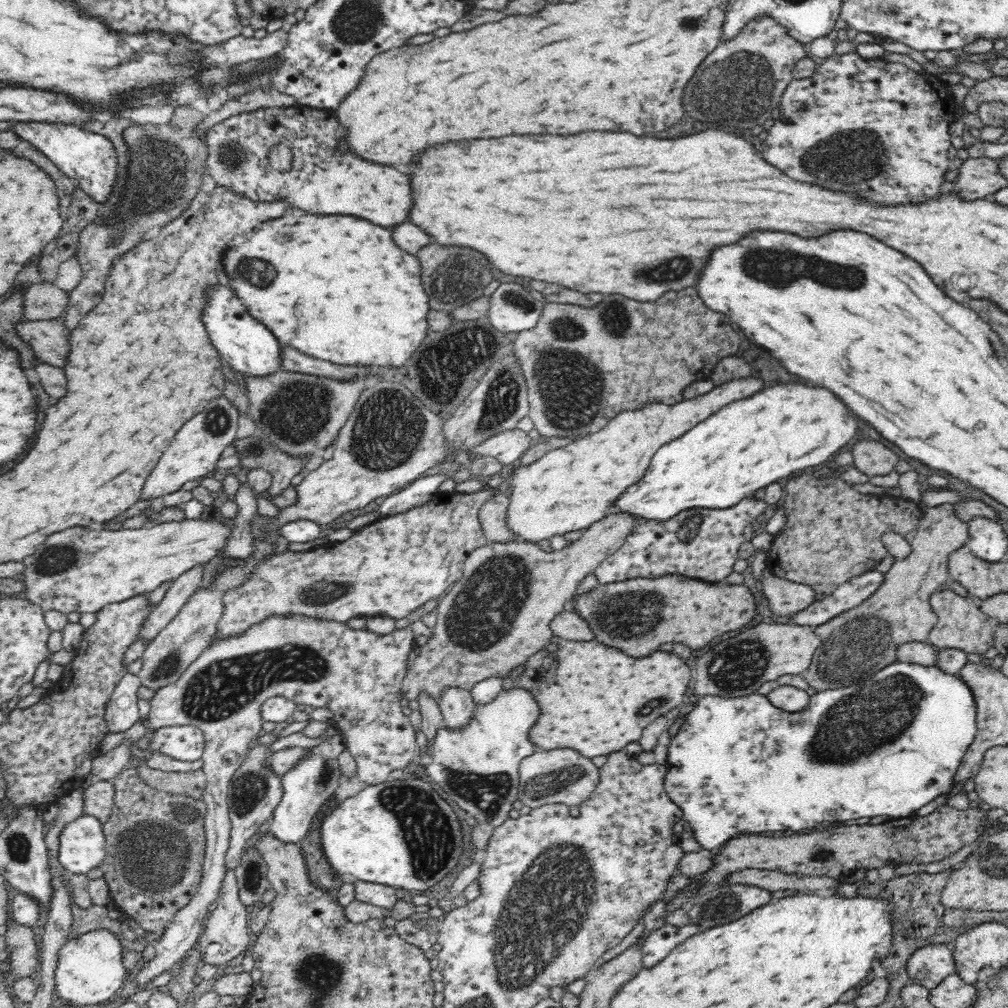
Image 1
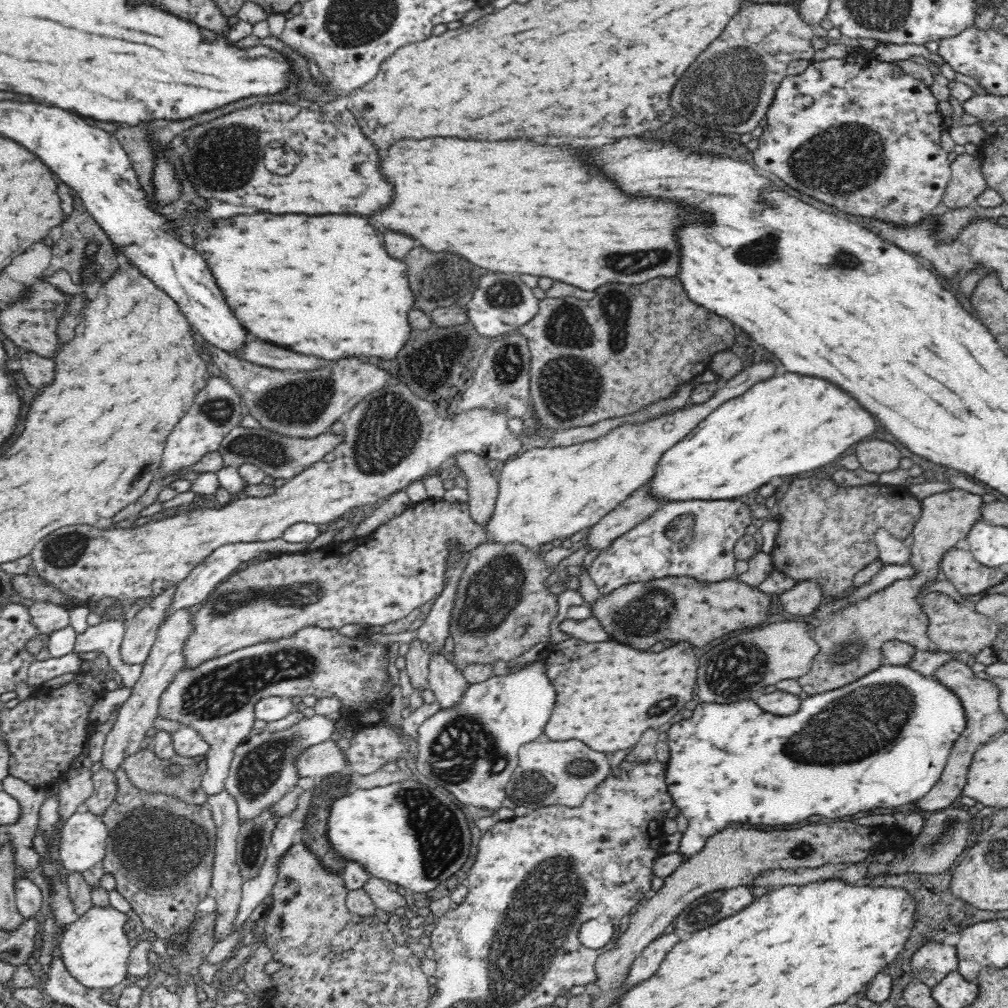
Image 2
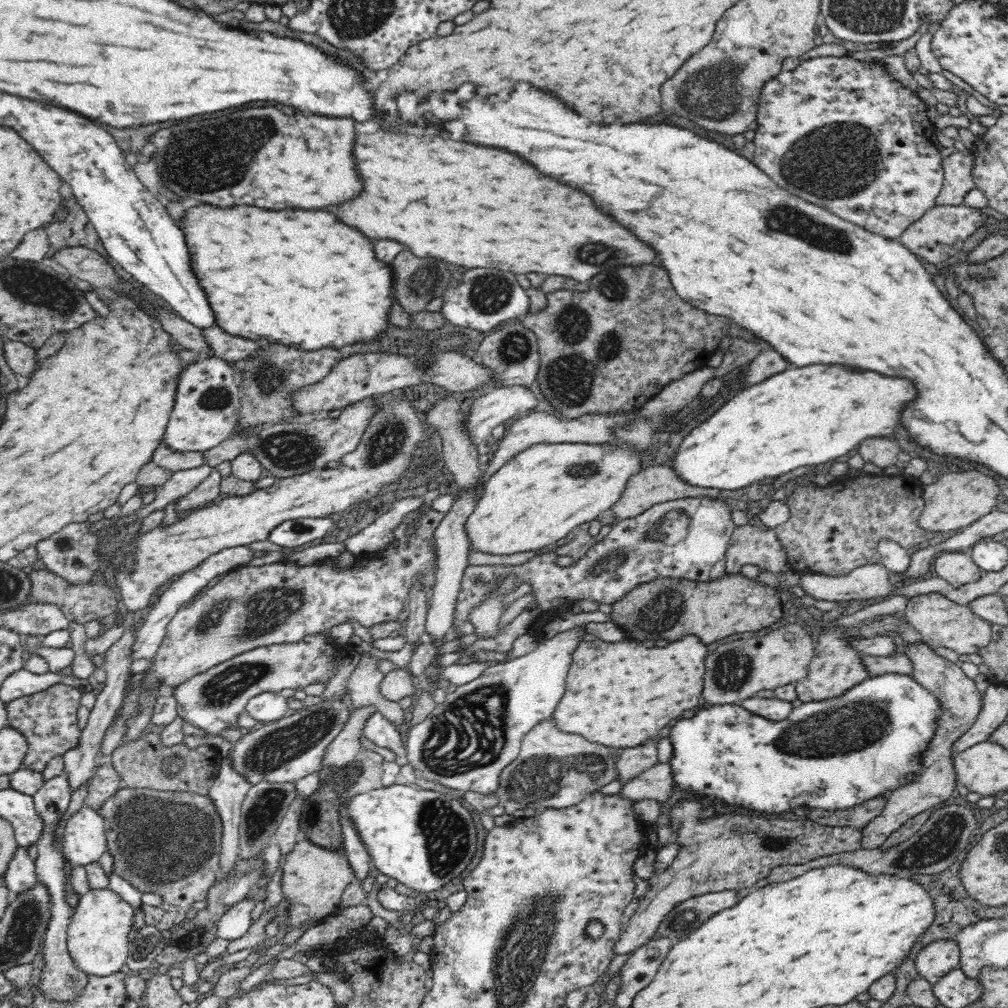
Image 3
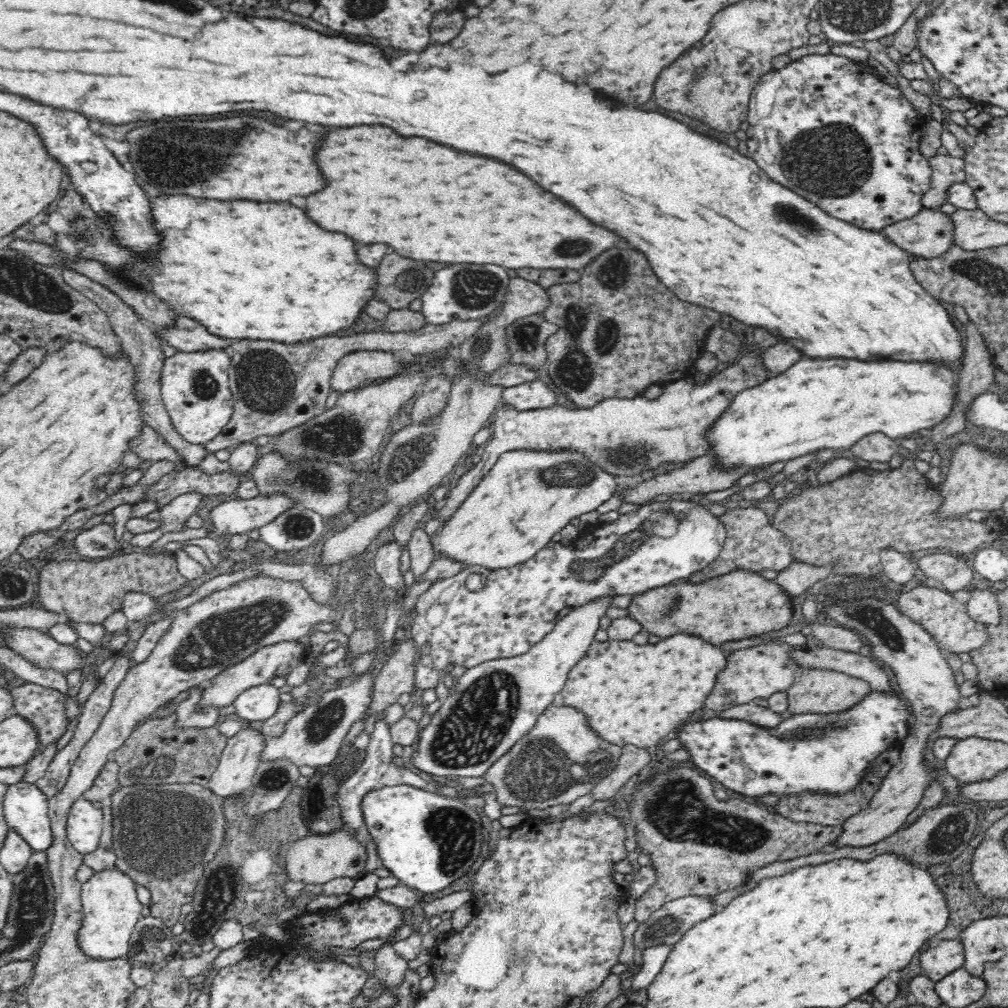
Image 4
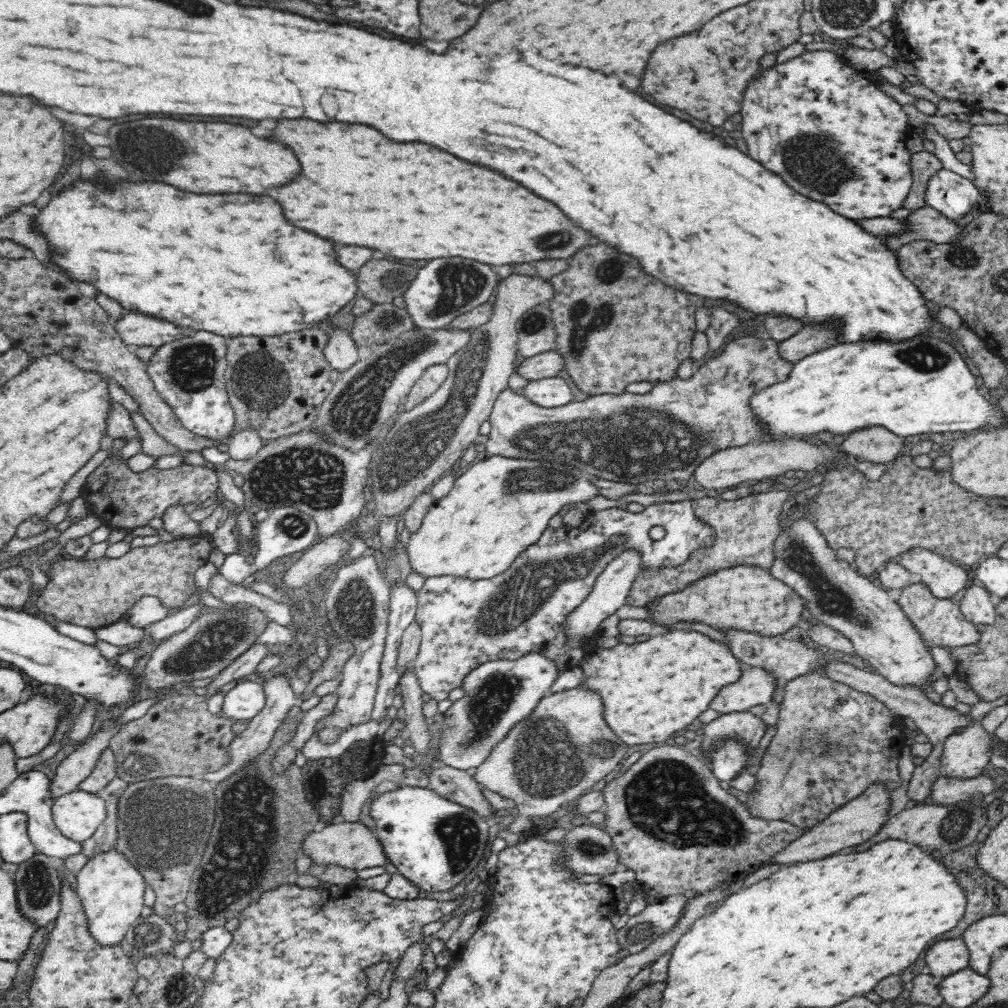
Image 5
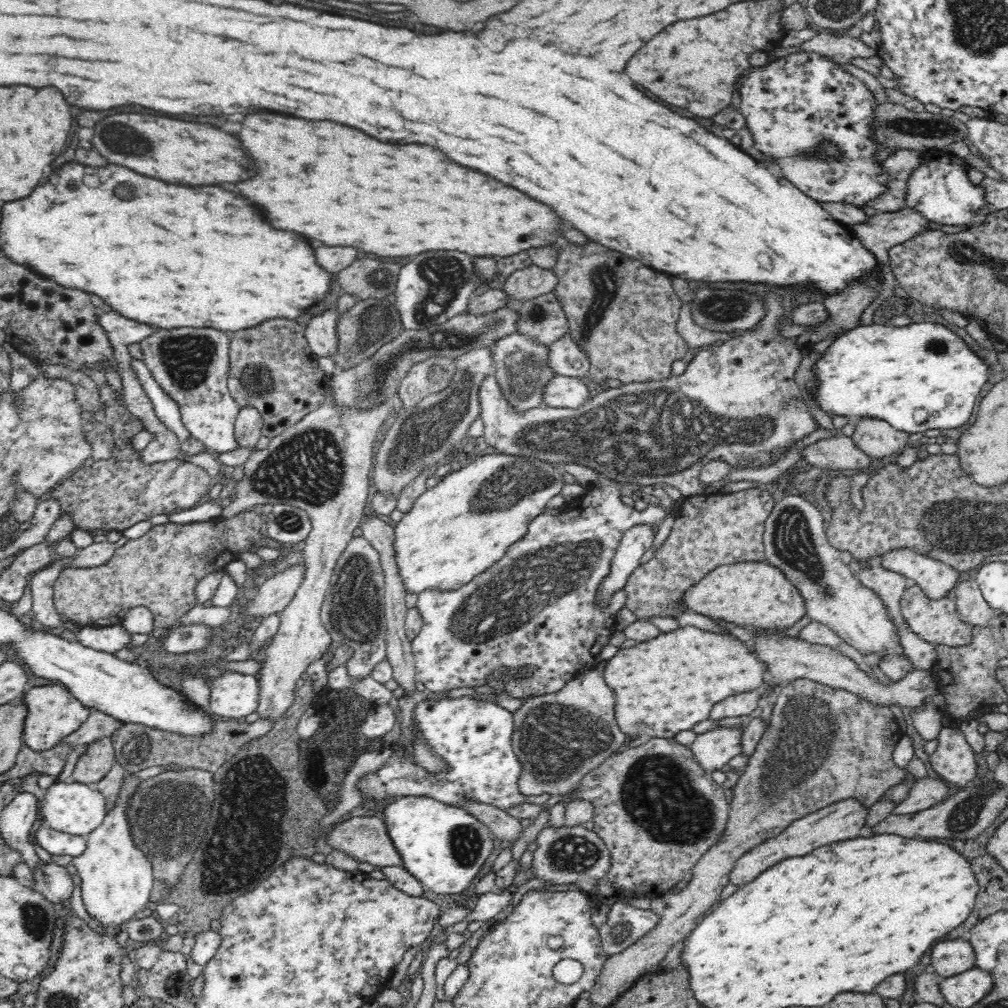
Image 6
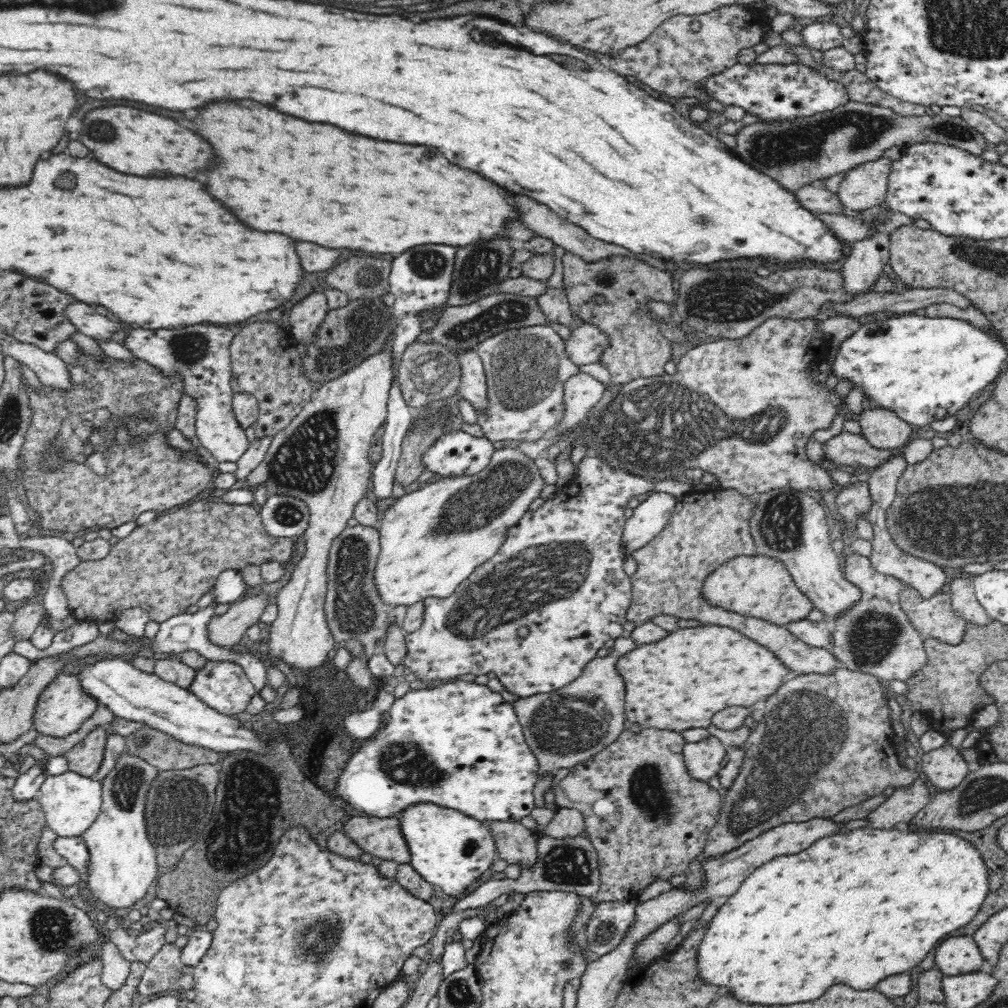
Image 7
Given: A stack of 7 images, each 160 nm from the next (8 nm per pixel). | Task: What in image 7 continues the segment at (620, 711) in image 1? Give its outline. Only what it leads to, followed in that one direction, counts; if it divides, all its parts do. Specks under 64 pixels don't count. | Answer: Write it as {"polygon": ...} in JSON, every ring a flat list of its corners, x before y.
{"polygon":[[698,626,670,632,658,642,650,642,640,648,637,646,622,654,616,660,616,672,626,684,626,719,640,724,643,729,660,728,674,732,706,728,710,726,712,716,726,706,752,706,760,700,766,700,792,675,774,654,726,626]]}

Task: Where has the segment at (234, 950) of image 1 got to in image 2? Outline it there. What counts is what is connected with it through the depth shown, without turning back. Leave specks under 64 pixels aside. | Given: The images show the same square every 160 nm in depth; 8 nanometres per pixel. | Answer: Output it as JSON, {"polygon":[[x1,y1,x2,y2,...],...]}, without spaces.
{"polygon":[[224,789,221,793,207,798,206,805,214,817,217,837,215,842,215,859,212,862,211,894,216,899,216,918,214,918,214,944,236,932,235,916,242,902,244,880,237,864,237,837,239,836,238,807,232,795]]}

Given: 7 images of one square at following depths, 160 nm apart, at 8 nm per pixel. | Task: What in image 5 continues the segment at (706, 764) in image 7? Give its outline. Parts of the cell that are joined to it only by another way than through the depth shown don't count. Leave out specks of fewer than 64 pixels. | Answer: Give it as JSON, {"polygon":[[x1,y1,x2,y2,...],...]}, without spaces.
{"polygon":[[747,710,724,714,704,726,701,749,710,750,712,746,728,738,743,740,749,746,758,746,767,728,761,716,754,715]]}

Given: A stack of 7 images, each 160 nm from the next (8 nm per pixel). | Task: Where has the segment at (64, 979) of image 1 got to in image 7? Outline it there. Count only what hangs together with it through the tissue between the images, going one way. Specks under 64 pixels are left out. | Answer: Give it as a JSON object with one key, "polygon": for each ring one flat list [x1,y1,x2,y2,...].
{"polygon":[[125,750,114,770,101,782,101,813,89,830,81,835,90,854,85,887,96,901,110,909,128,910,135,907,146,897,157,878,156,852,148,839,144,820,146,794,157,774,154,766]]}

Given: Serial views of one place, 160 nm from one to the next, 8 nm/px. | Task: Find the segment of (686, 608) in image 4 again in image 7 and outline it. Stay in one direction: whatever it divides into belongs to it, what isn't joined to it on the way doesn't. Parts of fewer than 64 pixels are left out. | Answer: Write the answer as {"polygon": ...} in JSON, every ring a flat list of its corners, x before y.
{"polygon":[[762,555,740,556,719,566,702,584,702,597,724,610,762,618,779,626,799,622,813,609,810,599,795,585,786,566,775,558]]}

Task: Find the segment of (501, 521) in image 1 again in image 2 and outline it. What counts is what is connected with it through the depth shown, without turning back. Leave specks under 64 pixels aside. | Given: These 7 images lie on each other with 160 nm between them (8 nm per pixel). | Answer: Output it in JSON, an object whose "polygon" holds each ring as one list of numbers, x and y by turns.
{"polygon":[[470,453,457,454,457,470,462,470,468,479,469,509,471,517,480,525,488,524,492,518,498,494,499,483,486,465,487,459]]}

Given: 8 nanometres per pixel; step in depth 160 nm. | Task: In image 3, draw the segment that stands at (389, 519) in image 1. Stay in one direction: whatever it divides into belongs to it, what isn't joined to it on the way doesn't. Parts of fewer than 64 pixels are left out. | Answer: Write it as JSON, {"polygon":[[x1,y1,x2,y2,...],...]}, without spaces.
{"polygon":[[420,508,420,510,406,512,402,516,402,520,395,522,392,532,394,538,384,550,354,555,352,564,347,568,340,567,335,561,337,557,334,557,324,558,324,560,303,566,289,560,288,562,280,560,261,566,248,564,224,574,209,588,206,588,204,593,194,599,191,604,182,607,172,618,172,622,168,624,166,636,162,639,144,682,134,688,128,696,123,697,123,708,118,720,113,722,105,732,99,763,108,760,112,752,119,747,120,738,125,732,124,720,132,712,135,712,136,698,138,698,140,690,144,686,152,684,154,680,161,680,168,692,174,686,186,682,188,678,206,672,208,668,212,668,220,662,226,662,246,650,254,650,254,648,271,644,300,642,305,636,312,633,328,632,334,626,348,623,351,619,369,629,380,623,401,620,406,613,409,592,416,585,422,585,422,591,430,594,430,590,435,584,437,553,434,531,442,522,444,515,433,508,428,510]]}

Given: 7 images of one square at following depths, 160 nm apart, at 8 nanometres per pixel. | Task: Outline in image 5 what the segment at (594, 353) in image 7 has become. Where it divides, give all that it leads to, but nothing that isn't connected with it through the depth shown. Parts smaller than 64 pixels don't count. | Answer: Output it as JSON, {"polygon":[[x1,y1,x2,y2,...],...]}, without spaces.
{"polygon":[[550,351,522,360,516,365,515,372,522,379,532,382,557,377,561,370,563,370,561,355,558,352]]}

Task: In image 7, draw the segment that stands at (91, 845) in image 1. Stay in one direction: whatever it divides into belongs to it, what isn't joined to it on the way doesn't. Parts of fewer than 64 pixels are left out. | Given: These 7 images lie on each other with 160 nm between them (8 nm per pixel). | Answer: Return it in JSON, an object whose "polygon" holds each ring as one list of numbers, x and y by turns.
{"polygon":[[65,756,48,759,47,769,51,775,44,779,36,797,44,813,46,826,50,827,57,837,81,836,101,813,102,783,70,771]]}

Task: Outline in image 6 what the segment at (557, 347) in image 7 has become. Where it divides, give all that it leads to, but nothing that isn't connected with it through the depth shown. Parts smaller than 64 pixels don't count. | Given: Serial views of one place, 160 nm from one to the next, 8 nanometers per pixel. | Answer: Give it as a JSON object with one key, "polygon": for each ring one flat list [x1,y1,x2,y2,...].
{"polygon":[[516,332,497,339,494,359,498,366,495,378,502,388,503,395,512,407,526,411,543,405,542,393,545,385,555,376,549,368,549,347,539,346,534,339]]}

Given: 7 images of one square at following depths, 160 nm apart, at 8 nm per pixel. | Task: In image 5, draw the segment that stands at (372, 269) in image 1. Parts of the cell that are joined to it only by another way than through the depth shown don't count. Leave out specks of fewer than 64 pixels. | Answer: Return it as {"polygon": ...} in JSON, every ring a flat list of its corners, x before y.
{"polygon":[[82,182,82,186,68,188,60,192,52,202,40,210,36,218,38,230,46,236,53,252,53,261,64,270,67,270,69,278,74,281,84,280,96,286,99,292,107,294,110,298,118,301,123,308,135,306,138,313,149,314,156,318,169,320,176,326,185,327,189,330,208,331,226,339,236,337,265,337,278,336,298,332,298,330,311,329,316,324,324,322,324,318,333,316,342,310,356,294,356,276,338,264,334,244,326,238,320,238,308,230,300,230,294,224,290,224,284,216,282,206,270,198,270,196,254,196,254,200,248,194,236,194,224,196,224,194,190,194,176,190,168,184,152,184,152,182,118,182,110,192,104,192,100,186,92,182]]}

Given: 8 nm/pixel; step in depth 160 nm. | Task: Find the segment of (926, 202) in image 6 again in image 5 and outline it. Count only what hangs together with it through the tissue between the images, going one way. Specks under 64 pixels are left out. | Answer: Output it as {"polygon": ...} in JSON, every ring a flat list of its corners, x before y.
{"polygon":[[948,169,934,174,925,193,927,204,952,220,966,216,979,200,973,182]]}

